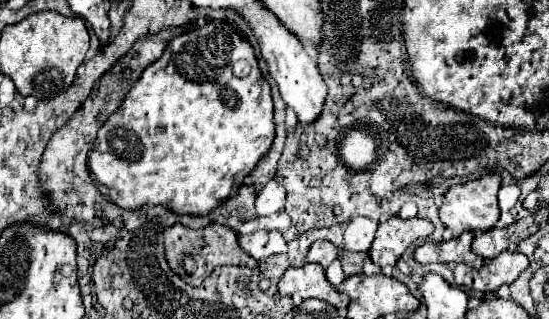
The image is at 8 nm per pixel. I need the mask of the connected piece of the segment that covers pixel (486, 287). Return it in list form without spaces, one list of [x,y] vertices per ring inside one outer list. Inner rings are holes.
[[[503,251],[501,255],[497,255],[495,259],[487,261],[481,269],[473,271],[473,277],[467,279],[471,273],[459,265],[455,265],[455,283],[461,285],[459,281],[465,281],[465,285],[481,291],[481,293],[493,293],[497,291],[501,285],[509,285],[513,283],[521,271],[525,271],[529,267],[529,261],[523,253],[519,251]],[[465,277],[465,279],[461,279]]]

